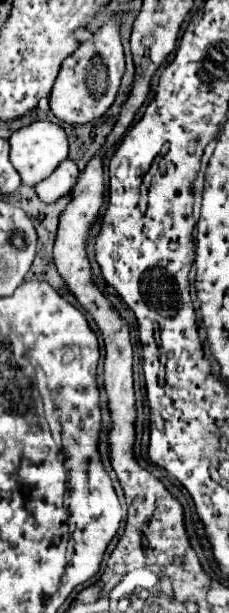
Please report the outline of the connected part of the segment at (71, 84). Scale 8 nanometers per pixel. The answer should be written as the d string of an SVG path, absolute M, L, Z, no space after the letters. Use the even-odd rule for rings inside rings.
M114 18L108 20L106 26L102 26L94 34L94 38L82 42L78 50L64 60L50 94L50 110L58 120L72 126L98 120L114 104L122 76L124 76L124 52L118 34L118 22Z

